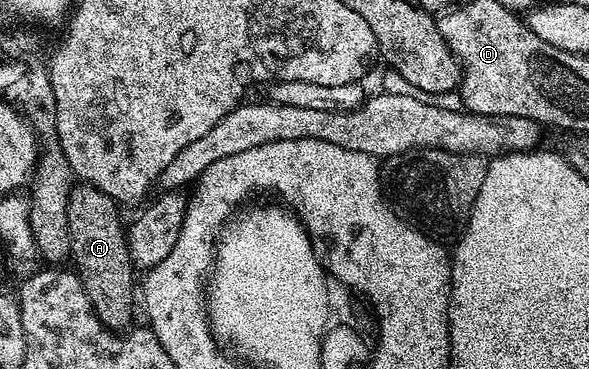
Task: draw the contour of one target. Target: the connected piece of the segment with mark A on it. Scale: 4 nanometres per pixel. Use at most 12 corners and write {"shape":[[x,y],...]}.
{"shape":[[88,184],[67,204],[69,258],[95,316],[124,332],[135,267],[118,203]]}

